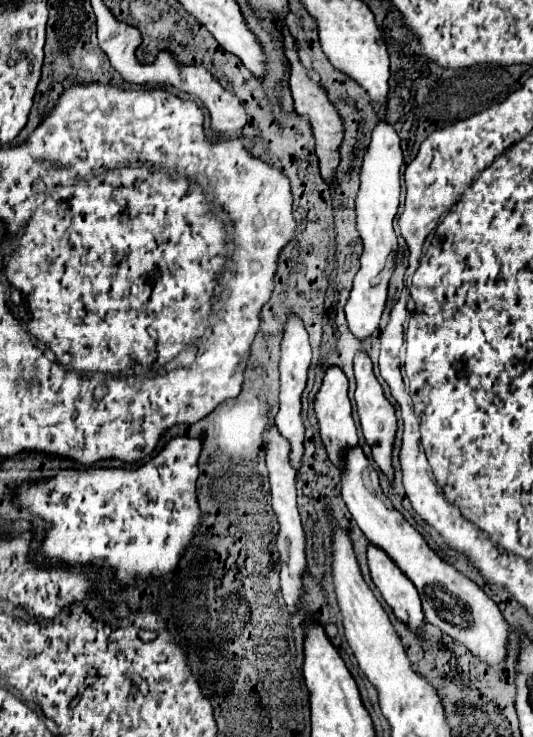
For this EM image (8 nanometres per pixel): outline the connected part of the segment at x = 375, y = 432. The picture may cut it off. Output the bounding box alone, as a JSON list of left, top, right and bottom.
[354,352,396,480]

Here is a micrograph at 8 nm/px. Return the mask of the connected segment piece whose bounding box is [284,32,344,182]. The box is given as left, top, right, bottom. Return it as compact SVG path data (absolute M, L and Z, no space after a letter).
M284 32L284 54L286 54L288 62L290 62L290 88L292 88L292 98L294 98L296 112L298 112L300 116L308 116L308 118L310 118L312 132L314 132L314 138L316 138L316 154L318 154L318 158L320 158L320 174L324 176L326 182L332 182L332 176L334 176L336 166L338 166L338 162L340 162L338 146L340 146L342 134L344 134L340 116L336 116L338 112L336 112L336 108L330 104L326 92L324 92L318 84L314 84L314 82L308 78L308 74L306 74L306 70L304 70L300 58L298 58L298 52L296 52L296 48L294 48L294 38L292 38L288 32Z

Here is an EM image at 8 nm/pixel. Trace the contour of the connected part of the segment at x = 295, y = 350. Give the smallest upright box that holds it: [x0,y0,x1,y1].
[276,312,312,470]

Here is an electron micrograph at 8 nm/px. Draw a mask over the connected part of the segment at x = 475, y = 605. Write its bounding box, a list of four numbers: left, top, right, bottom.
[342,448,510,666]

